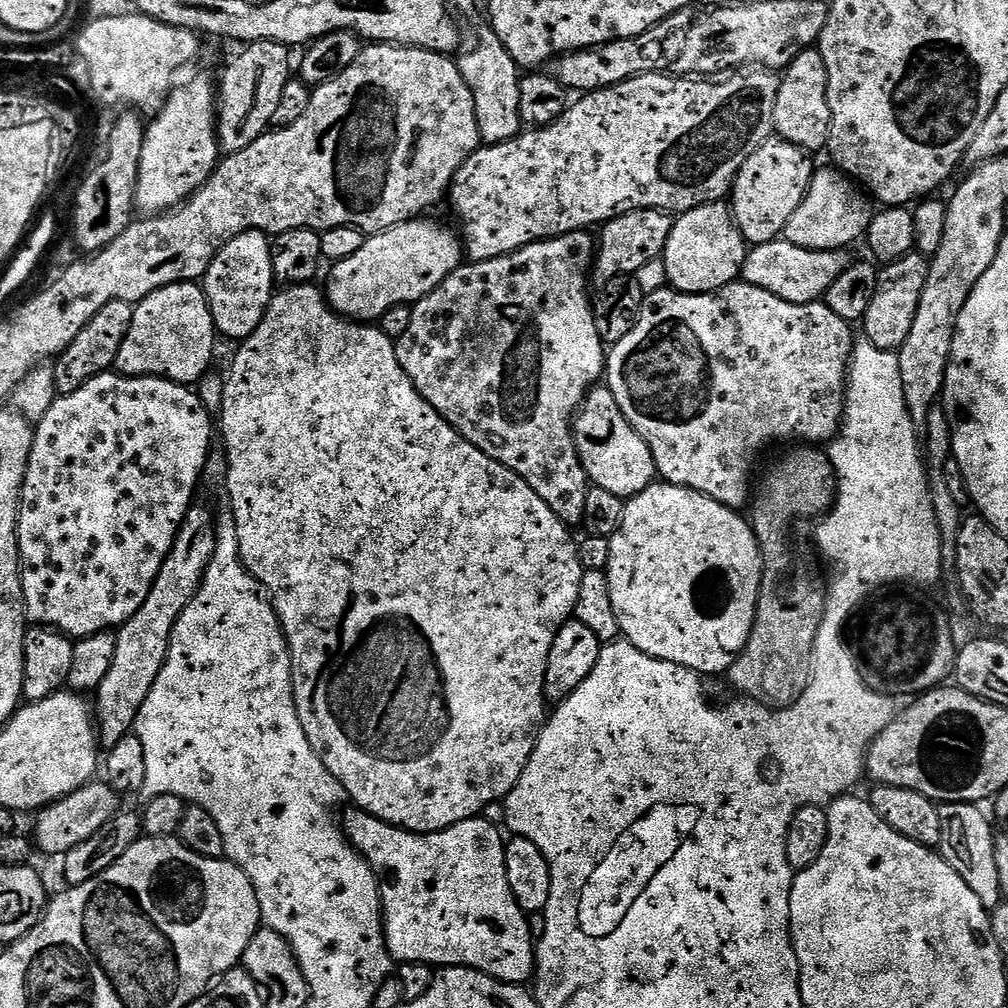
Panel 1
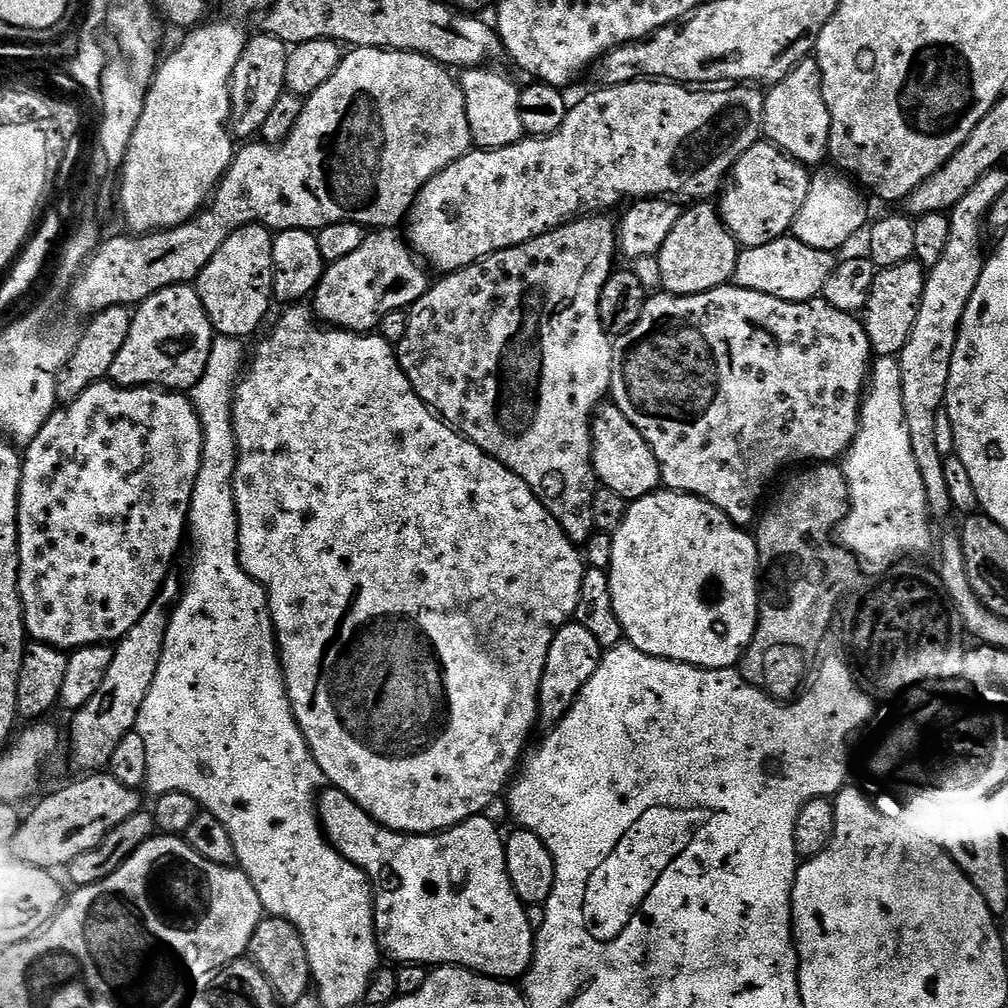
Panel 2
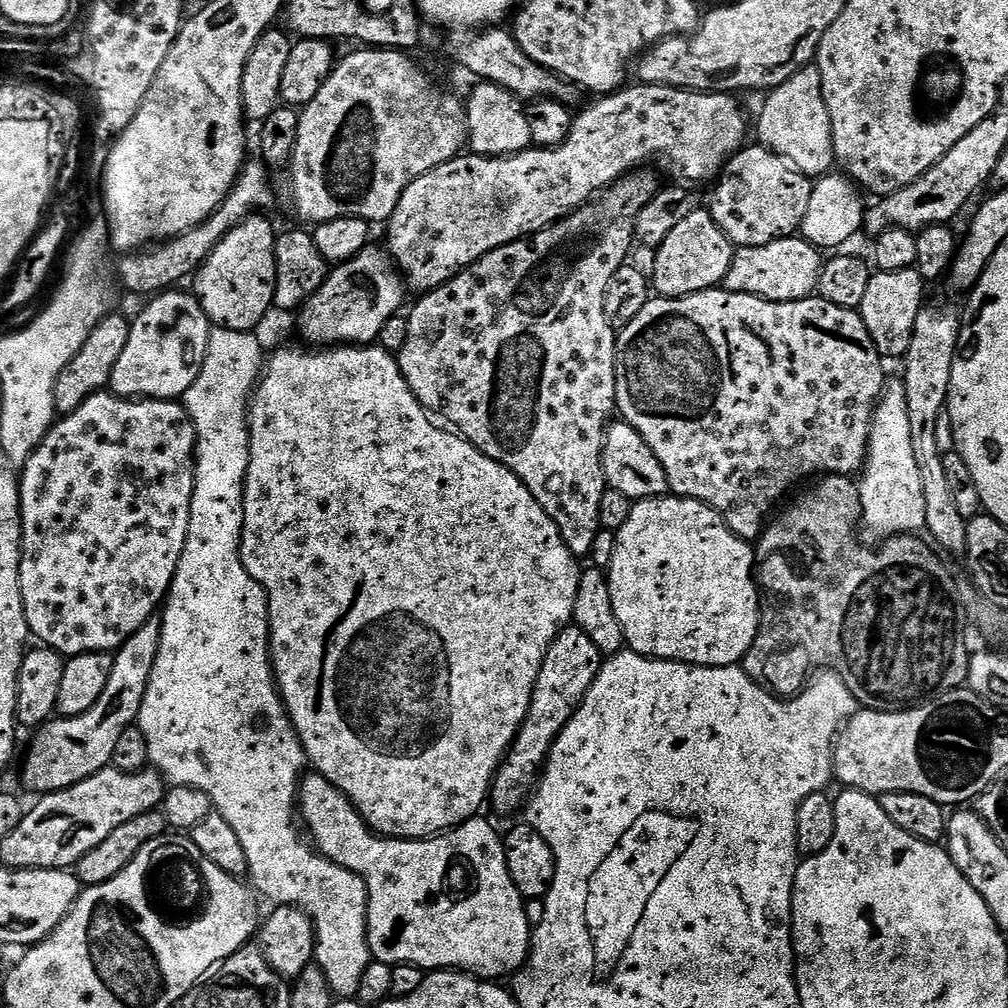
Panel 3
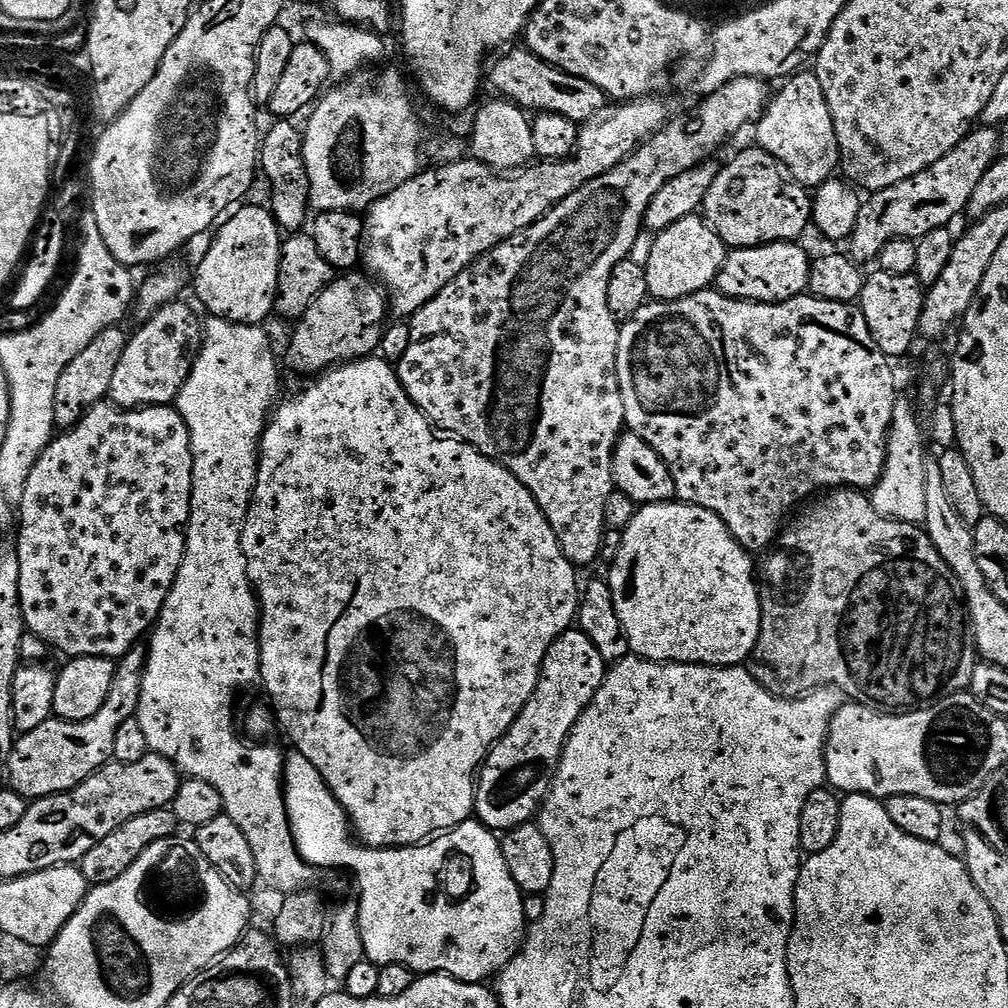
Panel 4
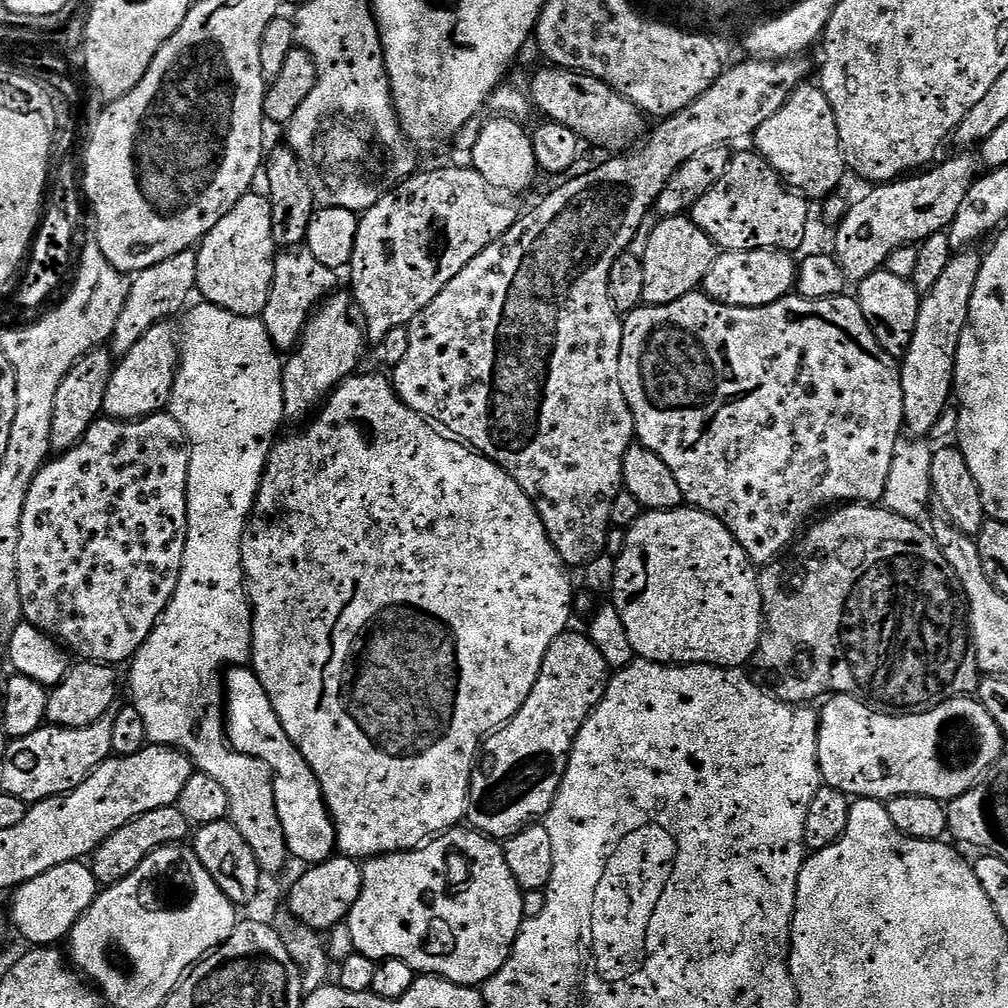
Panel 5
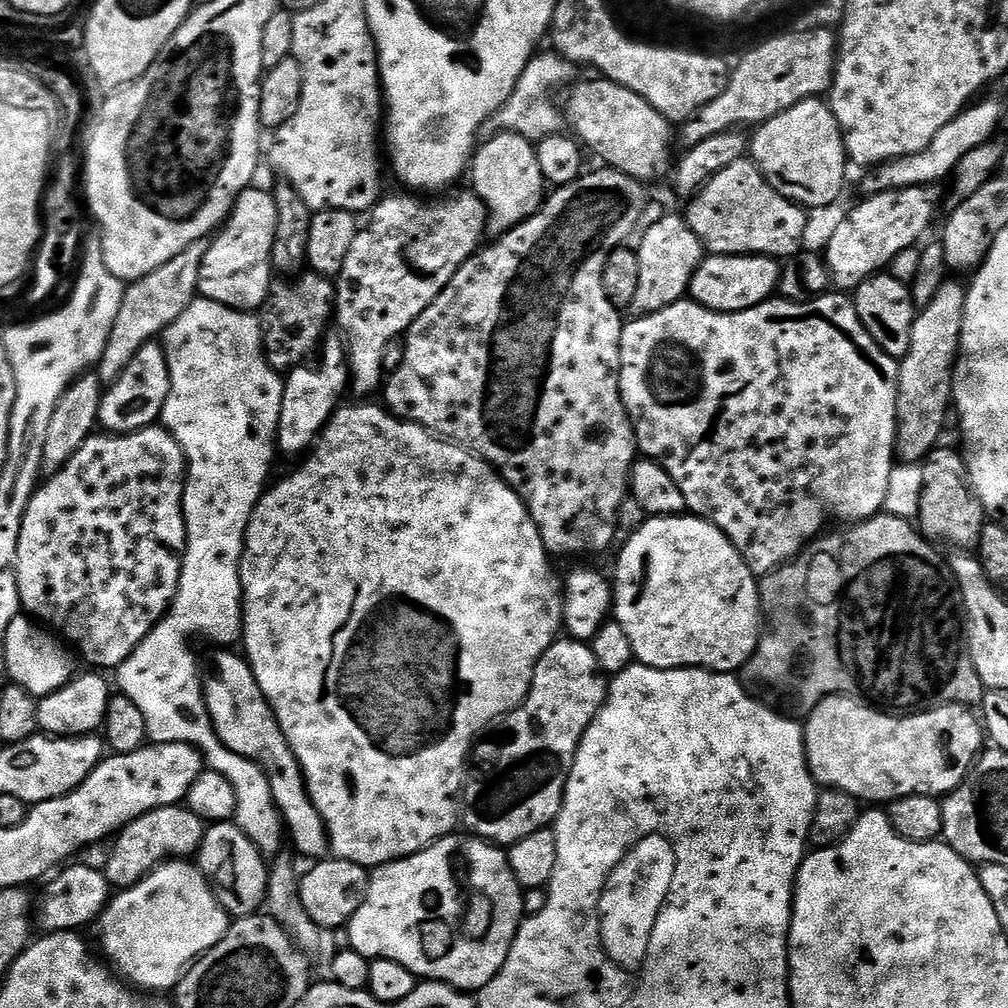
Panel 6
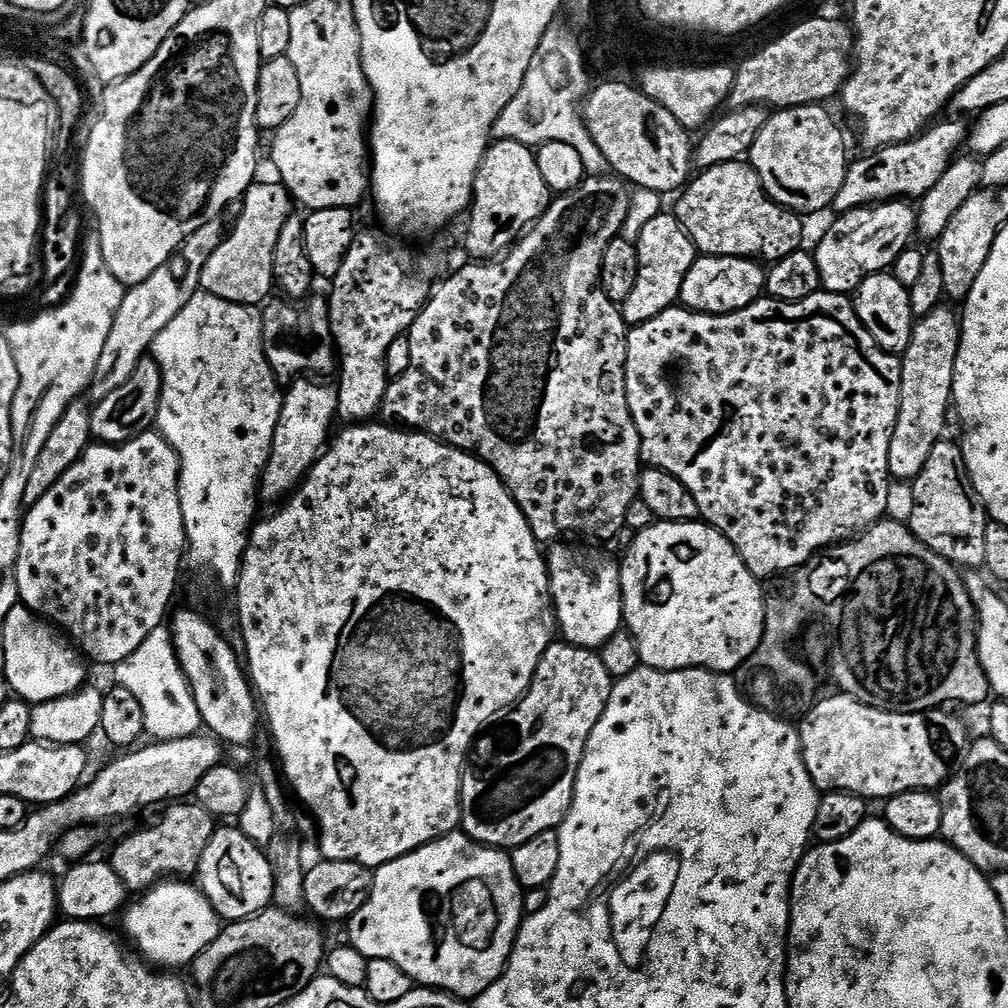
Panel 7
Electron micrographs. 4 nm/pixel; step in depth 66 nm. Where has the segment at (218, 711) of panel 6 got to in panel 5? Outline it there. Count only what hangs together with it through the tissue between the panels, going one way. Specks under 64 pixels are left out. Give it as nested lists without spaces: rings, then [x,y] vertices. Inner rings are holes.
[[[251,667],[227,669],[222,680],[226,693],[226,731],[228,742],[238,754],[257,756],[266,762],[272,771],[274,782],[274,806],[278,810],[278,822],[282,822],[282,830],[286,838],[286,846],[293,857],[304,862],[316,862],[321,859],[320,824],[328,824],[328,803],[320,789],[314,770],[302,758],[302,750],[290,742],[290,734],[282,730],[282,722],[278,722],[278,714],[274,714],[274,706],[270,706],[270,698],[266,690],[262,690],[262,682],[258,682],[256,673]]]

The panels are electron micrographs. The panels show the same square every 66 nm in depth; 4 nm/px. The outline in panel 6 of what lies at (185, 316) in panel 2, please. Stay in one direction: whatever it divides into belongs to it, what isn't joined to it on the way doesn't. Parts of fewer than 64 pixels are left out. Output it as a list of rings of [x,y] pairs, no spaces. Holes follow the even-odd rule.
[[[153,342],[142,346],[142,350],[138,350],[138,354],[130,358],[130,366],[122,370],[113,384],[105,387],[102,406],[98,410],[99,427],[108,434],[151,428],[160,420],[166,406],[166,394],[170,394],[170,370],[168,360],[164,357],[163,343]]]

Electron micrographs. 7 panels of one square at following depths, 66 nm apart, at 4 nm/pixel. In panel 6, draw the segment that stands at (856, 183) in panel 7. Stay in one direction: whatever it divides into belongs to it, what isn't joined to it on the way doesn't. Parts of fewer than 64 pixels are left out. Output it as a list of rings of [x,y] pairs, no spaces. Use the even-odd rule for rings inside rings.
[[[977,99],[969,104],[963,112],[960,112],[958,118],[946,122],[946,126],[942,126],[942,130],[938,130],[938,134],[934,134],[934,142],[930,142],[930,146],[926,146],[926,150],[918,150],[918,154],[910,154],[897,160],[888,160],[884,164],[877,164],[875,168],[867,169],[863,173],[865,193],[875,194],[877,192],[893,192],[899,188],[936,186],[941,183],[939,180],[945,179],[944,181],[947,181],[955,173],[958,162],[962,162],[962,158],[966,158],[966,154],[970,154],[970,150],[976,149],[977,146],[982,146],[986,141],[993,139],[997,135],[996,130],[1004,118],[1004,104],[1000,100],[984,99]]]

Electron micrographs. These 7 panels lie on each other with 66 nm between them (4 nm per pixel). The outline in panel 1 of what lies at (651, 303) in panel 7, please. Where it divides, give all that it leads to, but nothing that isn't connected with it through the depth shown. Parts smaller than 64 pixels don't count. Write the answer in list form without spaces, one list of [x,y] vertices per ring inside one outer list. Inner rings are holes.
[[[727,203],[703,204],[675,217],[662,257],[668,284],[677,292],[706,294],[737,283],[744,270],[749,243],[738,230]]]

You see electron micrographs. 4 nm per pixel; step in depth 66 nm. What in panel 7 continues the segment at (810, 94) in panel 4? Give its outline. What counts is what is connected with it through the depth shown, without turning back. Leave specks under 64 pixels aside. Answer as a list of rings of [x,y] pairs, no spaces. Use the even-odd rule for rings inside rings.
[[[807,104],[773,111],[766,126],[762,126],[758,138],[754,138],[754,146],[747,154],[747,159],[758,174],[768,197],[797,214],[831,209],[838,190],[842,190],[842,182],[846,182],[850,155],[848,156],[848,148],[844,145],[844,132],[826,109],[827,107],[819,104]]]

